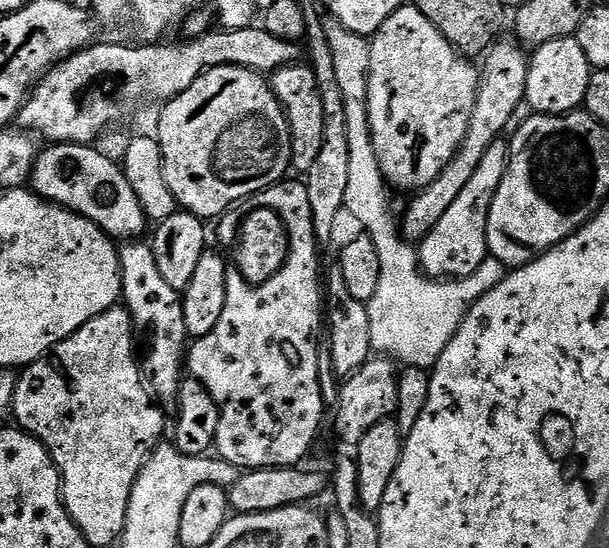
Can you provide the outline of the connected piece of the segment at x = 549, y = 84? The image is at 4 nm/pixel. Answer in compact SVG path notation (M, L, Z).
M577 36L552 39L537 46L528 64L530 70L526 80L525 104L531 105L535 114L573 113L585 102L592 70L588 59L584 59L584 51L580 48Z

